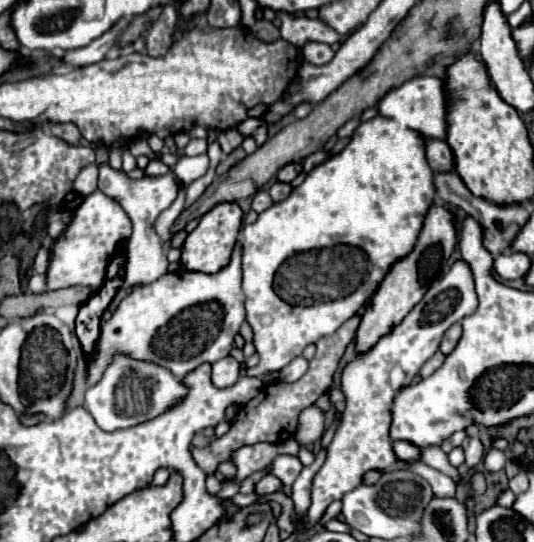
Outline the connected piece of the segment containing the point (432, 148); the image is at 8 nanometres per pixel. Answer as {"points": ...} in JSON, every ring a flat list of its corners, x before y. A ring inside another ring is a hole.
{"points":[[426,140,426,156,428,156,430,168,438,174,452,172,456,168,452,148,442,140]]}

